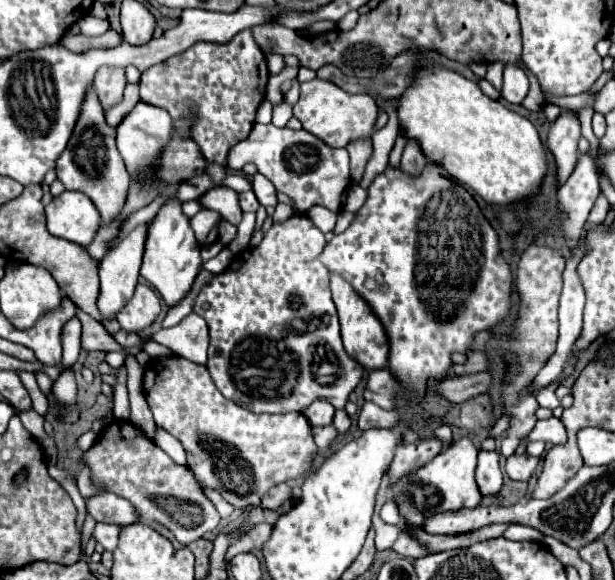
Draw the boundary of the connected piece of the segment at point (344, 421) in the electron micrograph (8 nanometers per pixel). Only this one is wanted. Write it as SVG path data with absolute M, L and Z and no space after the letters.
M339 409L339 411L335 411L333 425L335 425L335 429L337 429L341 435L345 435L345 433L349 431L349 427L351 427L351 419L349 419L349 415L345 413L345 409Z

